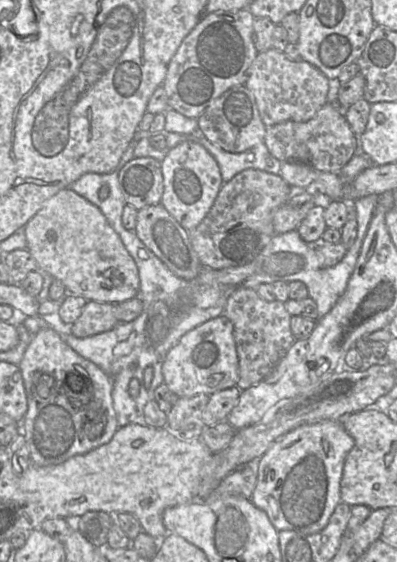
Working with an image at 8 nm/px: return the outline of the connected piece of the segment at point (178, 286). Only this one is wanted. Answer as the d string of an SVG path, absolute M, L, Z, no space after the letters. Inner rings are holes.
M120 170L110 173L86 173L71 183L69 188L101 210L134 259L140 278L136 297L142 301L142 312L132 321L119 322L113 329L89 337L78 338L72 333L59 334L74 351L92 361L112 378L113 407L119 427L131 423L145 424L144 407L148 401L153 400L155 389L164 382L162 365L169 350L185 333L223 314L227 299L237 288L256 289L263 283L272 284L278 280L287 283L302 281L308 288L309 296L317 304L319 318L326 315L347 288L379 196L371 194L355 201L349 201L350 206L355 207L357 212L357 236L342 260L332 267L322 267L314 243L304 241L295 229L275 234L264 249L245 265L227 268L212 268L202 265L199 274L194 279L185 280L175 275L140 240L134 230L128 230L123 226L122 213L126 201L119 185L119 172ZM102 185L107 185L109 188L108 196L105 199L99 197L99 189ZM147 366L153 368L153 378L150 383L144 381L144 369ZM133 378L137 379L140 384L140 390L136 397L132 397L129 392L129 383Z

